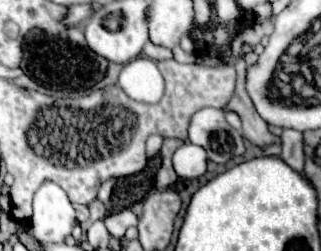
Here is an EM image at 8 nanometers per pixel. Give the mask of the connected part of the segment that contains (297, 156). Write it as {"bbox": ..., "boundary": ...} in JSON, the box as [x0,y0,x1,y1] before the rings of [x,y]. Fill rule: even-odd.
{"bbox":[280,130,304,174],"boundary":[[[284,130],[282,132],[282,154],[280,158],[298,174],[304,174],[304,150],[302,150],[302,132]]]}

